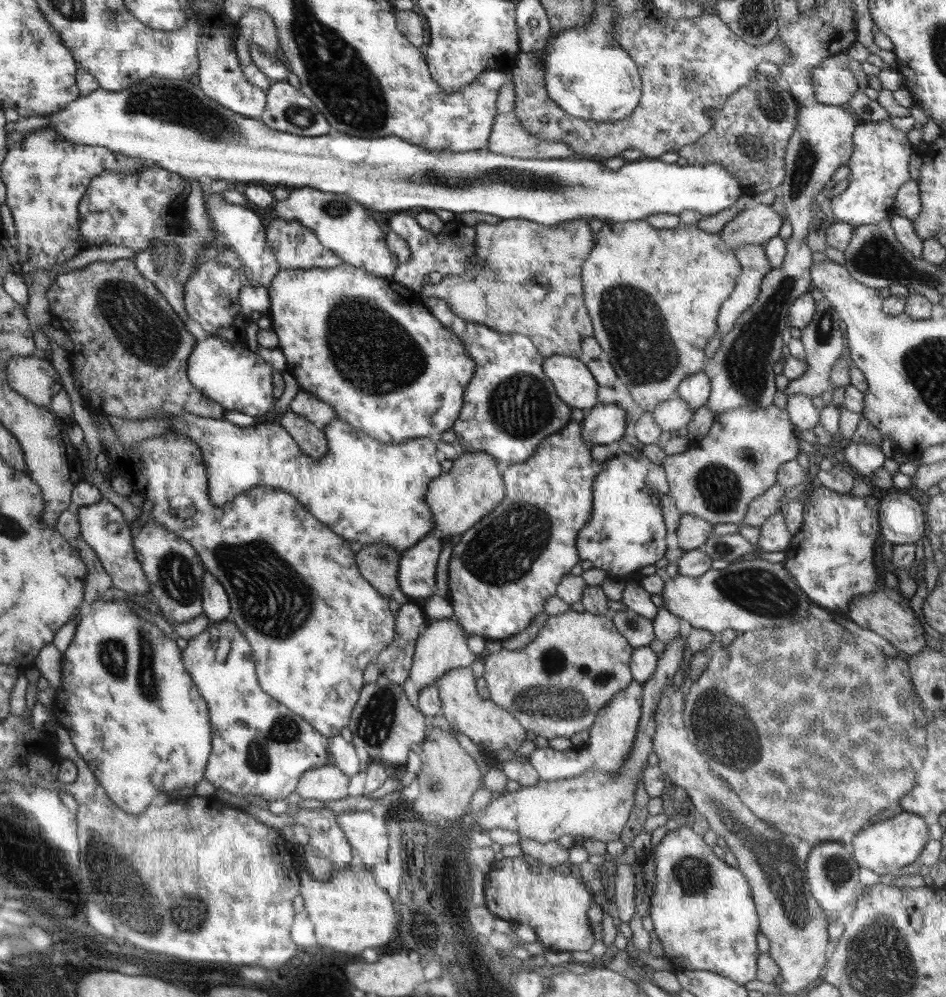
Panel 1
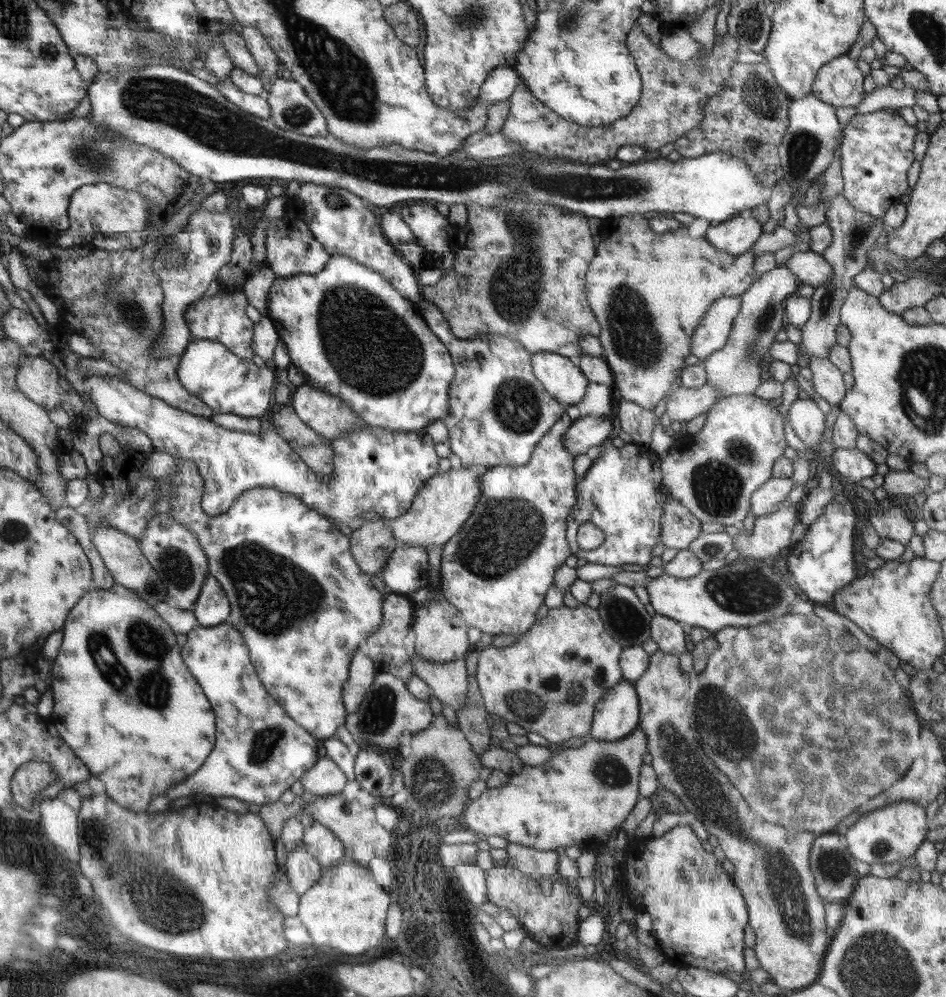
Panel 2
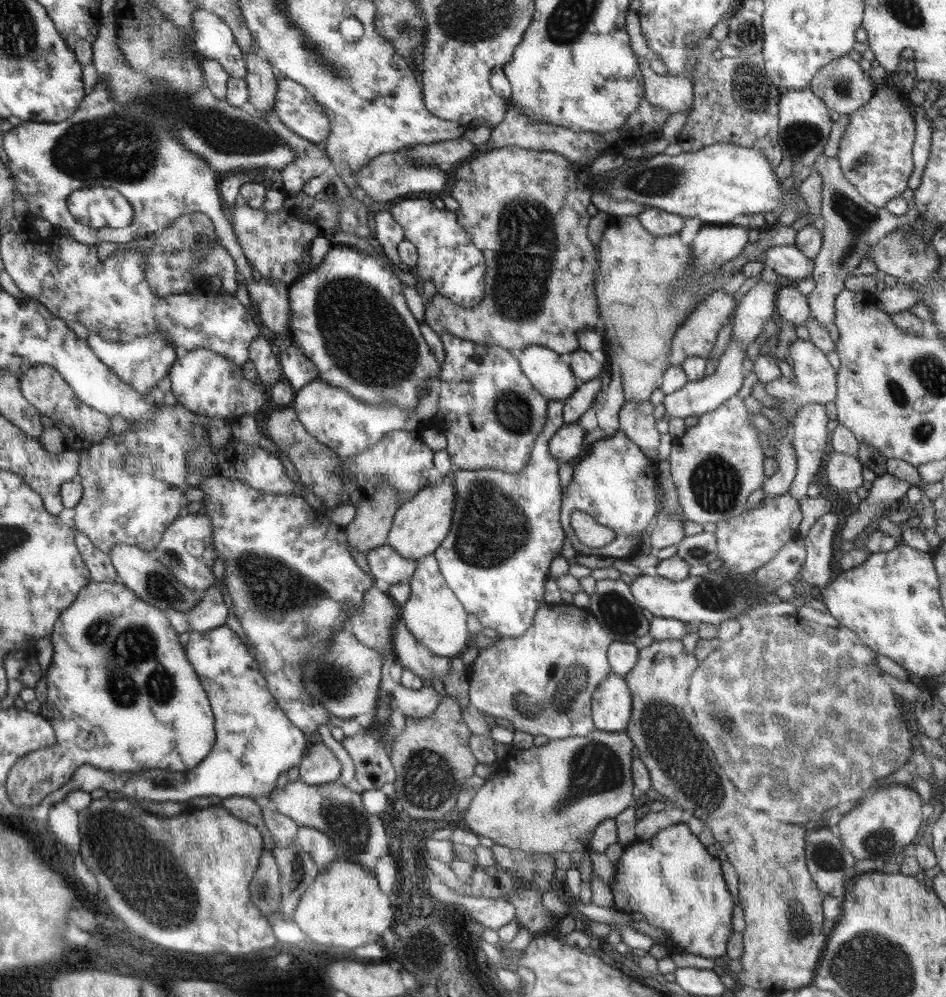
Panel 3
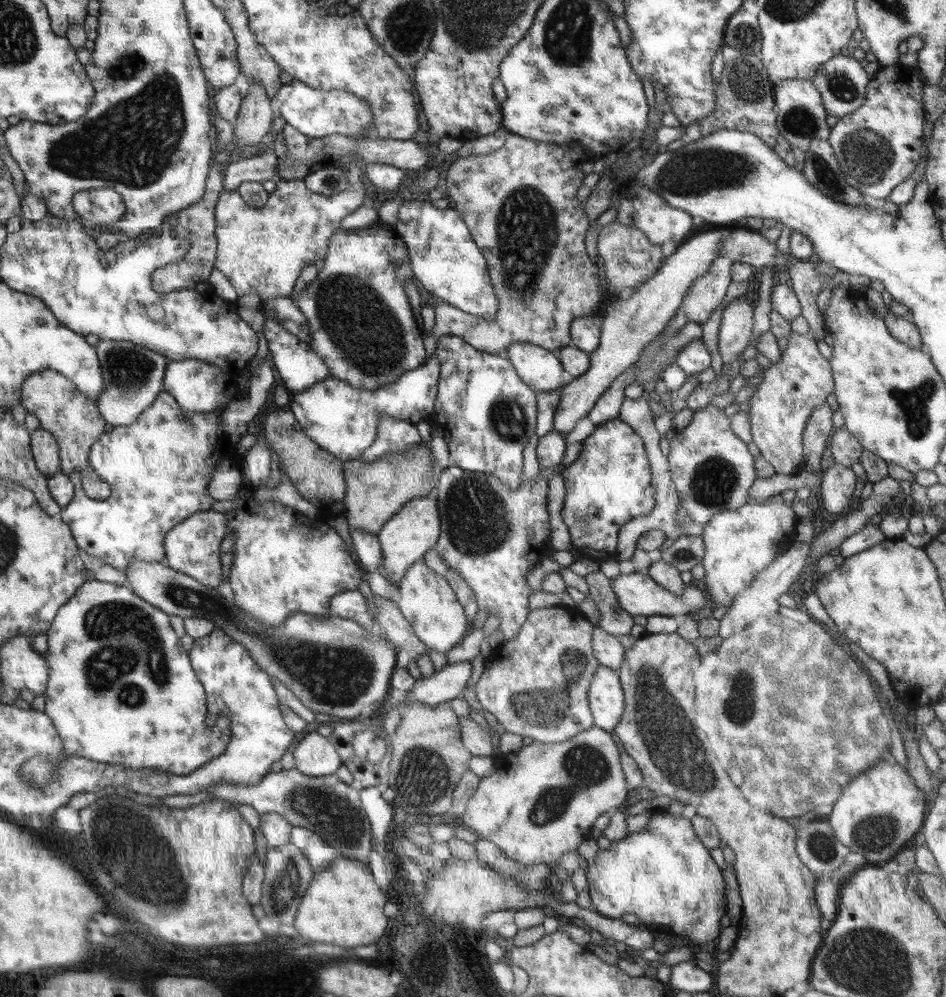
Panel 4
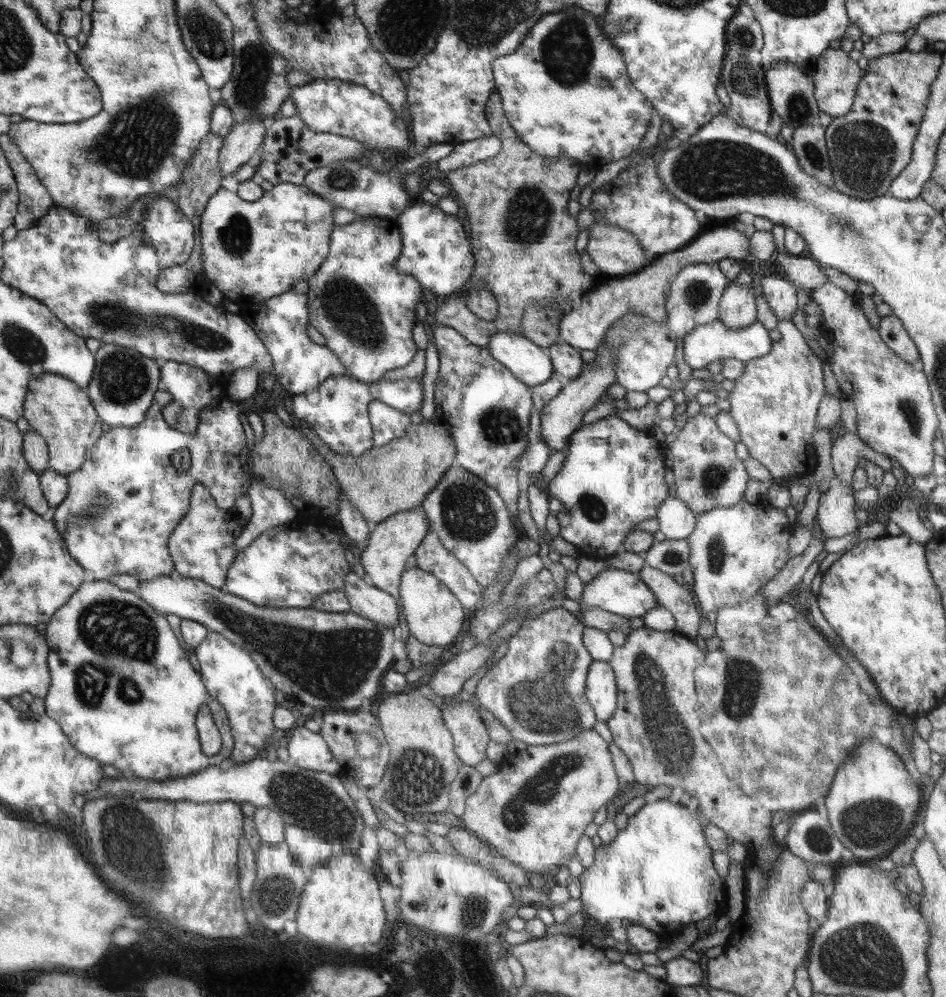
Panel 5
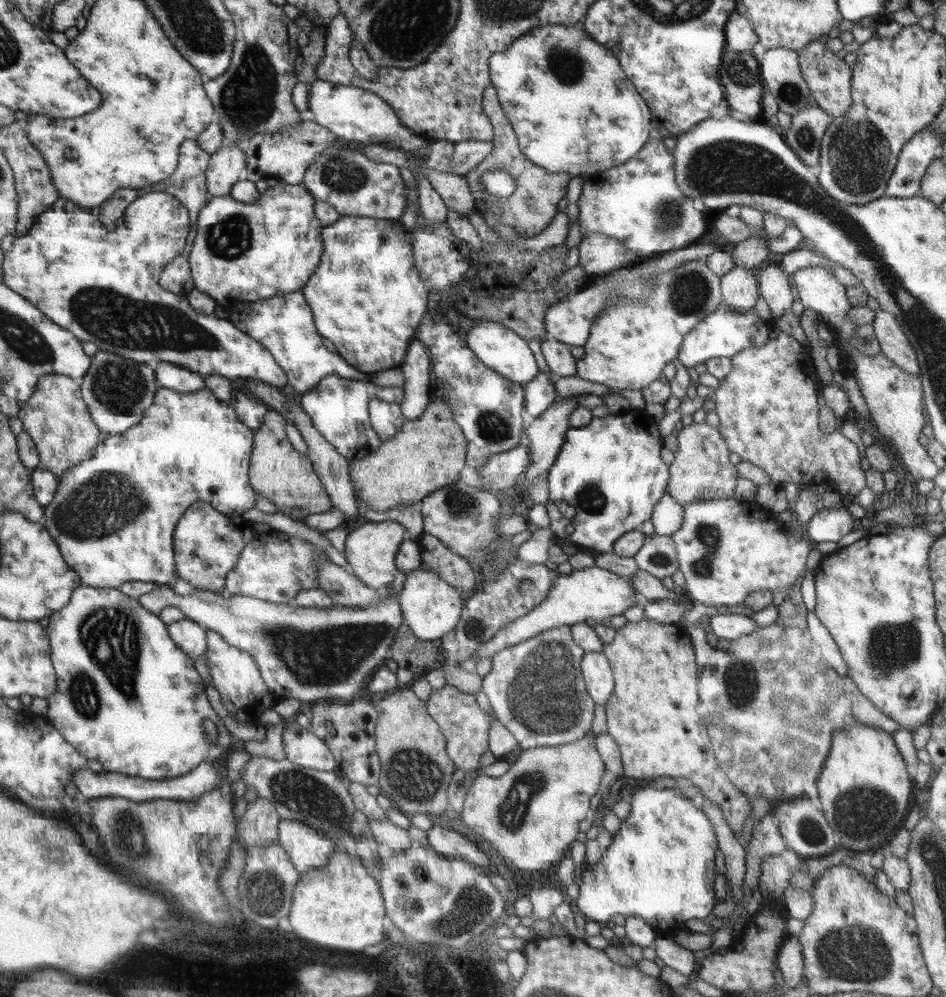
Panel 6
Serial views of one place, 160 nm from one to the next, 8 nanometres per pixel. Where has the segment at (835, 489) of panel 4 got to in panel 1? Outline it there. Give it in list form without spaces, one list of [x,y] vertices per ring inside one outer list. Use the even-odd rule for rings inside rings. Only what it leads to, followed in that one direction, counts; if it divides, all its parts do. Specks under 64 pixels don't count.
[[[850,442],[841,451],[848,466],[854,470],[857,477],[868,477],[873,472],[880,470],[887,458],[880,447],[867,444]]]

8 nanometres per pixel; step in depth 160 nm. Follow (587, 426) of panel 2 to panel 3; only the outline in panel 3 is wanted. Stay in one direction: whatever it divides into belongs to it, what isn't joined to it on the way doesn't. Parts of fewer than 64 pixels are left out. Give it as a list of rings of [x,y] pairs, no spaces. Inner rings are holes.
[[[578,422],[565,424],[551,438],[549,449],[556,459],[560,459],[562,462],[574,462],[575,458],[585,454],[584,448],[586,446],[583,444],[584,439],[584,429]]]

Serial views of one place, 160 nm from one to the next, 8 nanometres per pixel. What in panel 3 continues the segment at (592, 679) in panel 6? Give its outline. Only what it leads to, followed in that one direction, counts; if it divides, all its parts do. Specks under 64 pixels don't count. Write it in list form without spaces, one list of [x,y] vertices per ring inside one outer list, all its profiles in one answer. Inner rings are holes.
[[[614,674],[603,682],[592,698],[595,728],[608,732],[626,730],[630,724],[633,695],[624,675]]]

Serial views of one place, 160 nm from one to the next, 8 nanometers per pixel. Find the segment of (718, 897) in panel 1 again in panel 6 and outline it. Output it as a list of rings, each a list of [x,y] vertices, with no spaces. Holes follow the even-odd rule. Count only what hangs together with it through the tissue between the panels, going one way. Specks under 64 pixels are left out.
[[[659,784],[636,788],[632,792],[630,813],[623,821],[612,842],[602,855],[601,861],[584,872],[577,884],[578,898],[574,908],[582,912],[587,920],[601,925],[608,923],[612,916],[640,917],[651,924],[660,934],[672,934],[681,930],[684,923],[692,919],[706,918],[715,906],[714,856],[719,849],[714,827],[708,815],[696,808],[692,800],[678,789],[662,787]]]

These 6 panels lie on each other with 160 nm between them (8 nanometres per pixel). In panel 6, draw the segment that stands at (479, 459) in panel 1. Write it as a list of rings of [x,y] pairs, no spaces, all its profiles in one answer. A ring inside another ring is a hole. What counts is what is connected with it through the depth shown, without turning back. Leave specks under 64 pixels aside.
[[[395,520],[384,522],[367,521],[362,526],[350,525],[345,541],[344,556],[351,567],[351,572],[358,576],[368,586],[378,591],[392,587],[396,556],[401,543],[406,539],[406,527]]]

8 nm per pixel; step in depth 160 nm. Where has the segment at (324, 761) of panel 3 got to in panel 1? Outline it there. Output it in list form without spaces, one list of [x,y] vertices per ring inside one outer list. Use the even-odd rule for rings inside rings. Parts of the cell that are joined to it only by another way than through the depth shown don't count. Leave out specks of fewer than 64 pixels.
[[[334,764],[307,770],[295,790],[302,799],[312,800],[342,800],[348,794],[348,775]]]

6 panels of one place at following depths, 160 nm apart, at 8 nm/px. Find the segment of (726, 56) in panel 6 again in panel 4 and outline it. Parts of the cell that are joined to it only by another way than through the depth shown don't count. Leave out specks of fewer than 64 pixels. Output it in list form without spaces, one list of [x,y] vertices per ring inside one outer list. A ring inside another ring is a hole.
[[[732,59],[724,66],[721,74],[720,84],[716,85],[716,106],[708,117],[701,118],[696,122],[691,122],[684,126],[684,134],[687,136],[686,142],[696,142],[704,136],[714,134],[722,129],[741,130],[746,133],[756,134],[768,146],[774,148],[777,144],[777,114],[773,99],[773,83],[767,77],[767,73],[756,72],[757,68],[752,68],[751,61],[746,64],[746,59]]]

